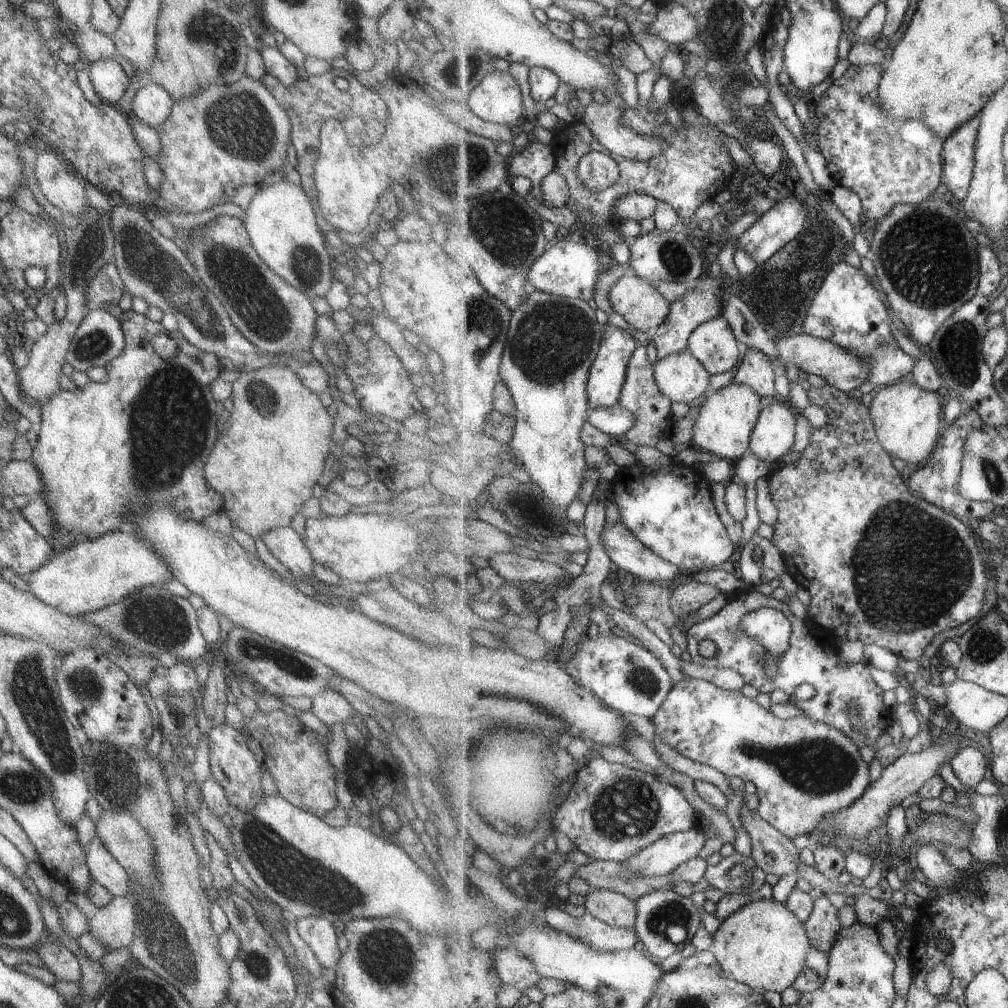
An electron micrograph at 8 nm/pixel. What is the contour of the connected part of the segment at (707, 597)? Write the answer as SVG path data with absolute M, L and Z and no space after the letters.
M683 579L681 585L678 585L674 590L671 611L679 619L685 619L702 606L709 604L721 593L721 589L716 586Z

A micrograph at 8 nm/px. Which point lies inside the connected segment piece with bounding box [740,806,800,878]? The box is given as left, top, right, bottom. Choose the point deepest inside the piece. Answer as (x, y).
(775, 853)

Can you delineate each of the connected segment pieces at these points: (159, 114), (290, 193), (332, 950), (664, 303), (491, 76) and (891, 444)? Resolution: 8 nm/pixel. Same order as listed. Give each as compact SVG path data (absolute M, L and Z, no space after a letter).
M147 80L134 94L130 111L147 126L159 126L169 114L171 97L159 85Z
M285 180L263 186L263 188L257 186L257 188L257 192L251 197L247 208L244 210L245 217L242 220L251 246L257 256L267 265L267 268L271 269L271 272L274 272L293 288L299 289L310 300L315 296L317 298L323 297L333 279L331 266L329 266L331 258L325 250L324 235L315 224L313 210L304 190L300 185L292 185Z
M301 917L295 922L299 938L311 949L318 964L334 970L341 952L335 943L332 923L323 917Z
M632 271L612 286L609 300L615 312L623 315L633 328L646 333L659 328L673 307L650 281Z
M509 71L489 73L471 92L467 101L471 110L483 120L513 126L521 116L526 116L525 97L518 80Z
M912 379L883 387L870 404L870 413L877 428L883 448L893 458L898 457L909 464L921 464L930 458L938 446L943 423L943 404L939 392L930 391Z

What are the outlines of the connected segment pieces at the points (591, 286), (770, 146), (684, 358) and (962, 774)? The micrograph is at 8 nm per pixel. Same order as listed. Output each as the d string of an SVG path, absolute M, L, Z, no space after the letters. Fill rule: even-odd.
M572 235L559 242L554 241L554 245L533 263L528 282L530 288L537 291L587 301L594 298L596 282L604 270L594 241Z
M750 136L745 149L754 159L758 171L766 179L781 170L781 164L785 160L785 152L783 152L783 147L775 144L773 140L763 140L763 138Z
M689 350L673 353L658 359L654 364L654 375L661 389L673 402L689 404L695 398L709 398L711 373Z
M975 747L959 750L950 764L959 782L970 790L976 790L983 778L991 777L986 754Z

